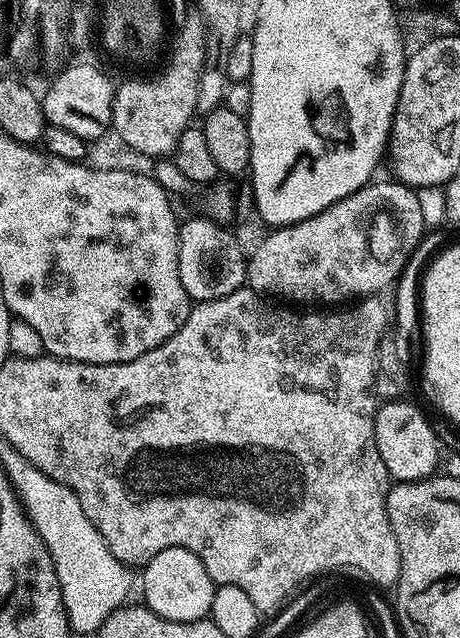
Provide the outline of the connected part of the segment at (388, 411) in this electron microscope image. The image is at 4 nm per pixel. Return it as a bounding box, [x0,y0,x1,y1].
[374,399,440,481]

